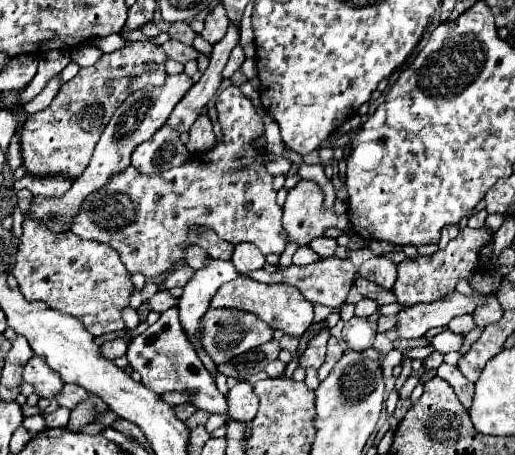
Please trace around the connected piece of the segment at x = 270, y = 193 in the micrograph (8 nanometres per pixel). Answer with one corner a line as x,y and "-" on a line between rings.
228,87
218,95
216,101
218,121
222,125
222,141
204,155
196,155
186,163
162,171
158,175
140,175
134,167
128,167
122,175
114,175
102,191
96,191
82,203
82,211
74,217
70,227
80,239
92,239
98,243
106,243
114,247
130,273
142,273
146,277
158,277
168,273
176,263
184,261
188,243
188,233
194,227
212,229
224,241
232,245
240,245
252,241
264,255
284,251
284,231
282,231
282,207
276,205
276,191
272,187
272,175
264,165
264,151
256,147
256,141
264,133
264,121
256,113
252,101
242,95
238,87

